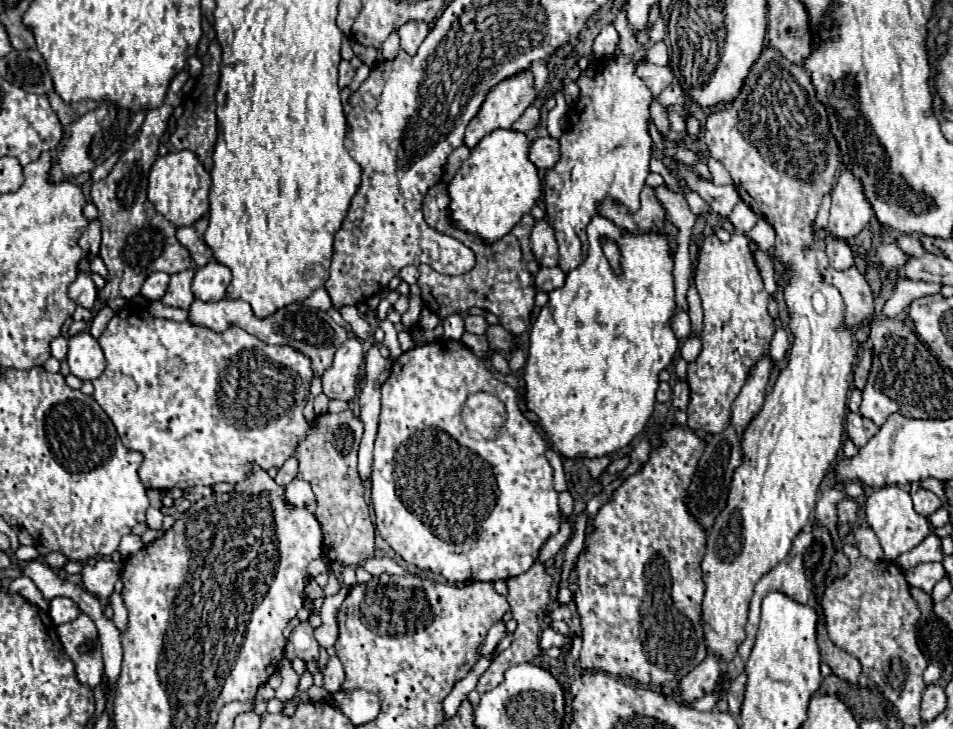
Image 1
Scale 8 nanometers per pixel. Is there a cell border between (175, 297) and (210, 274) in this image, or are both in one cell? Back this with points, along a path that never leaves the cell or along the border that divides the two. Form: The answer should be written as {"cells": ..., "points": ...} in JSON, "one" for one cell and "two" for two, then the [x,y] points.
{"cells":"two","points":[[195,268],[195,274],[191,285],[191,289],[194,293],[195,299]]}

